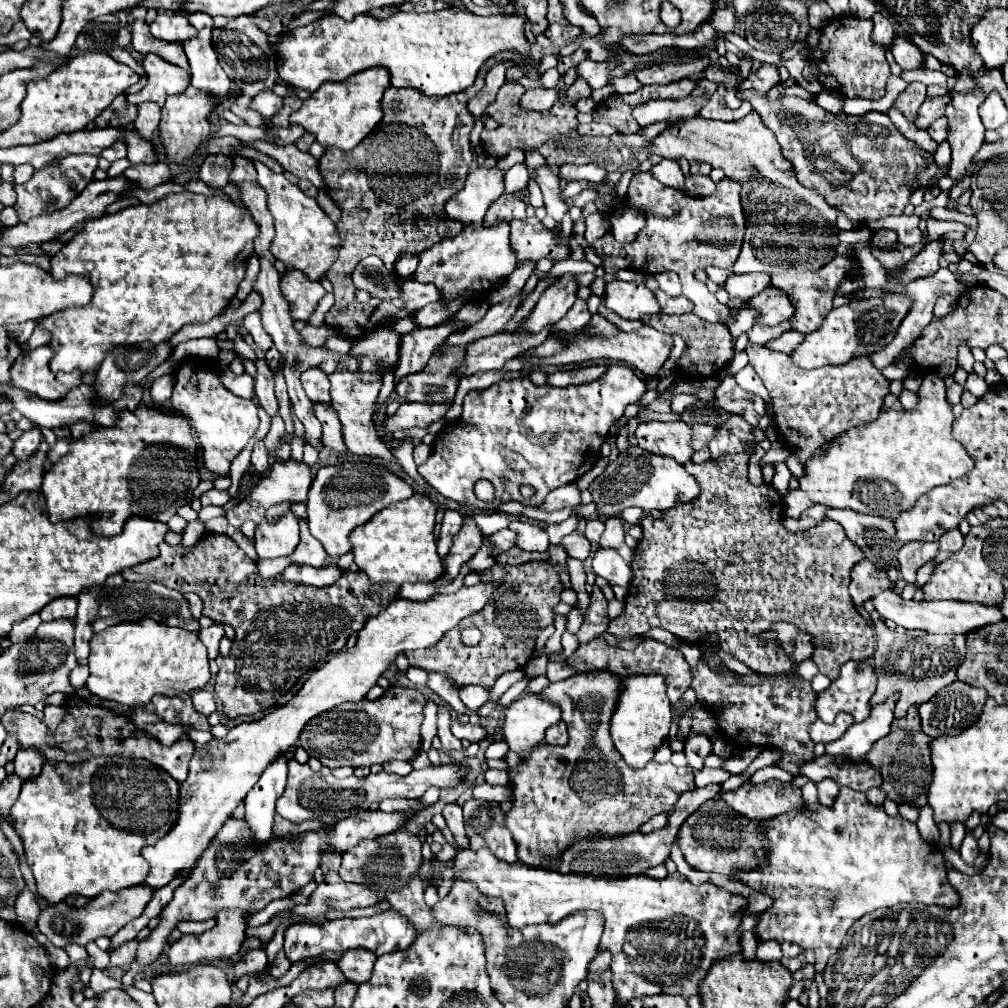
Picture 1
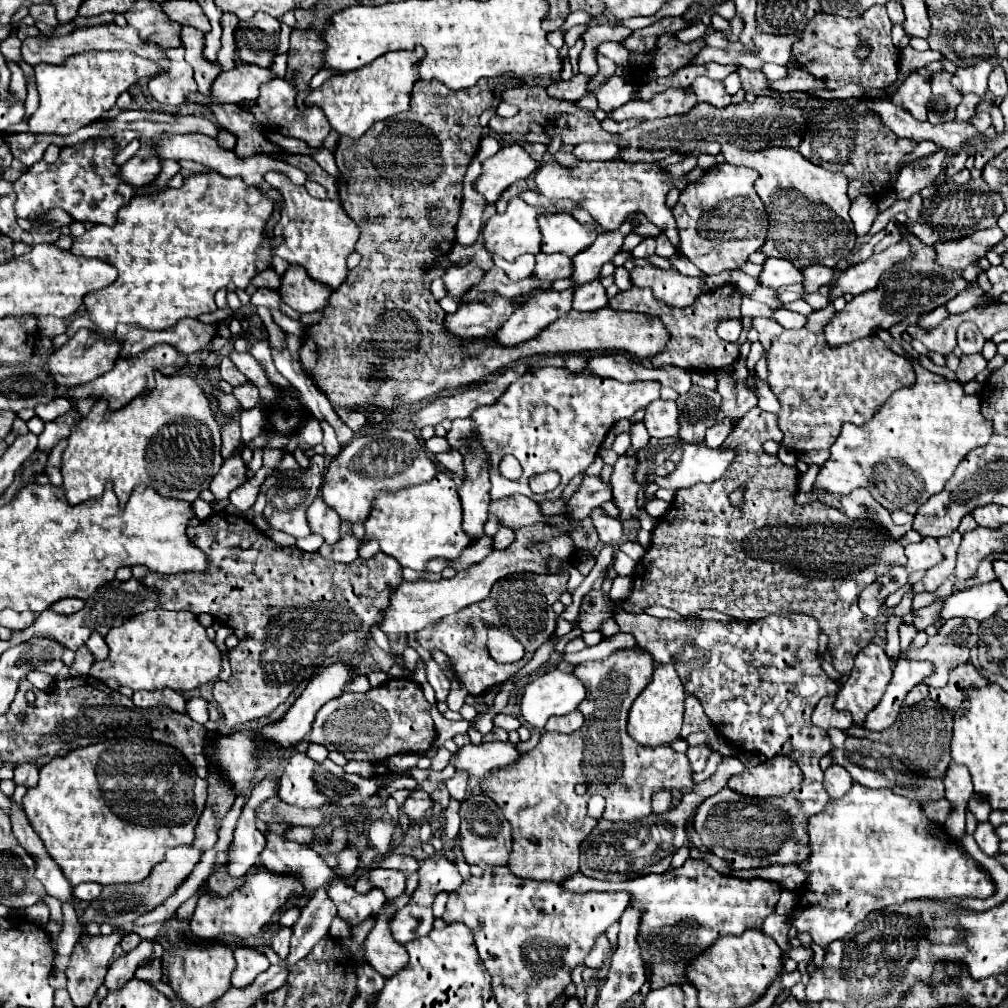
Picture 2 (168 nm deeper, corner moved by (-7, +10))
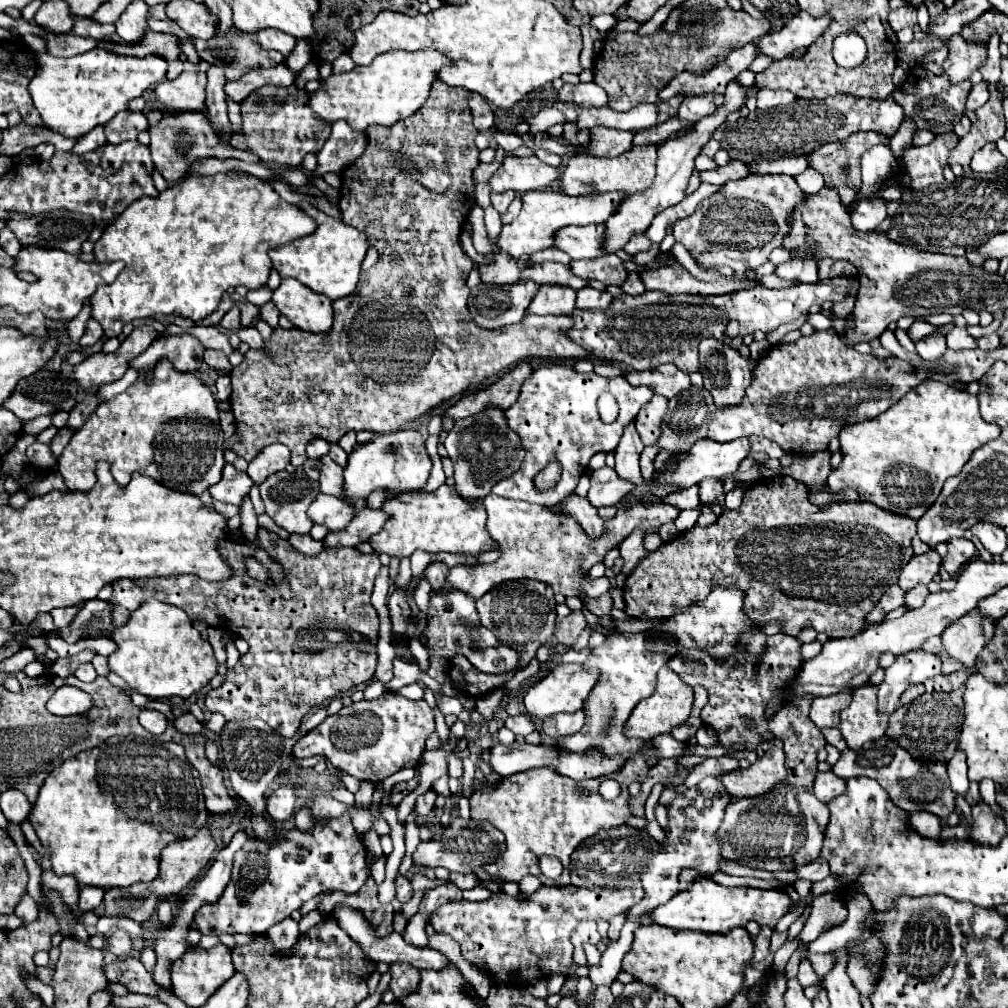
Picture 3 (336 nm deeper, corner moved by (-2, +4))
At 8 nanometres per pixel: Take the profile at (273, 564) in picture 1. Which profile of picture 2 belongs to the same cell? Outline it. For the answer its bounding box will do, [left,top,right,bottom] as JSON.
[297,534,323,552]

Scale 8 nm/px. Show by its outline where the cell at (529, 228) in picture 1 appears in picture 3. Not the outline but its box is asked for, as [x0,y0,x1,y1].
[554,224,606,260]

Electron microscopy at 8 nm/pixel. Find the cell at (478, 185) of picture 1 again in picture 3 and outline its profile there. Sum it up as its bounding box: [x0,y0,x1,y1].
[490,156,560,192]

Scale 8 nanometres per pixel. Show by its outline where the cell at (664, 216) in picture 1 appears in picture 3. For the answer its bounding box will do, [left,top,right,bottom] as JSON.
[674,174,806,274]

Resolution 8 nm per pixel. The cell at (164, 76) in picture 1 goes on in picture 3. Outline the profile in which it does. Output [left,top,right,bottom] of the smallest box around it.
[156,60,209,110]

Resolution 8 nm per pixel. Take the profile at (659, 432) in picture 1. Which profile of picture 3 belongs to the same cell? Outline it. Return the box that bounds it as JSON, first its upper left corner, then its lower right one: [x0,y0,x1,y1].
[636,396,668,446]

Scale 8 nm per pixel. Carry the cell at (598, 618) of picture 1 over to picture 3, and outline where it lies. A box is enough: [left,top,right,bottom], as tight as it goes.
[556,610,588,648]

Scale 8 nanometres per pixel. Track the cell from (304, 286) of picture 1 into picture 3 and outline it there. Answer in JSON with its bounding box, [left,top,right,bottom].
[272,280,332,334]

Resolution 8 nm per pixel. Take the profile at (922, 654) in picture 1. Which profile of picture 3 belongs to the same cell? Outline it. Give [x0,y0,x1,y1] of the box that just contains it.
[942,610,996,668]

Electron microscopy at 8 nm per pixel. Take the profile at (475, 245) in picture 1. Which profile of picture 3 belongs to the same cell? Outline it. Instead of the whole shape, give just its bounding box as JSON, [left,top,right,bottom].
[498,190,624,258]

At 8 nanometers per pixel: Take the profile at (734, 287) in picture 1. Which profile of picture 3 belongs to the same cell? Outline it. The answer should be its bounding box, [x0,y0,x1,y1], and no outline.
[774,258,818,282]

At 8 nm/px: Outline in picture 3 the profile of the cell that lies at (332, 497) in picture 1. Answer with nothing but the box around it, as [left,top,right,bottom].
[344,430,432,498]

